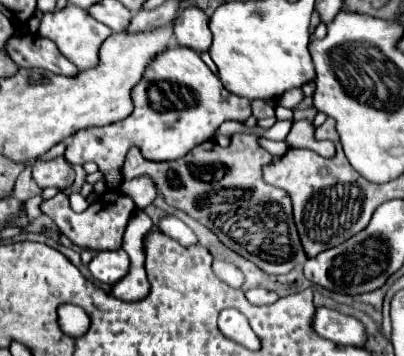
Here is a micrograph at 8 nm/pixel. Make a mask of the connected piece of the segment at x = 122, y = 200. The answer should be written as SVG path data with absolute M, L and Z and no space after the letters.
M106 191L102 199L94 201L84 213L74 213L70 209L66 193L58 193L56 197L44 201L40 205L42 213L54 221L58 231L66 235L74 245L86 247L86 249L96 249L96 251L106 251L106 249L118 249L122 245L122 233L128 225L128 219L134 211L134 201L122 193L116 191Z

